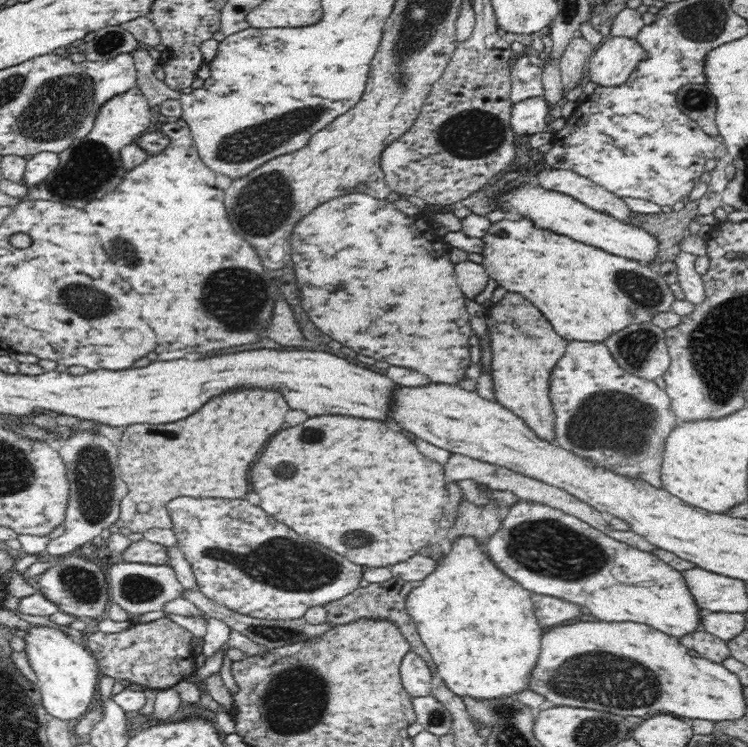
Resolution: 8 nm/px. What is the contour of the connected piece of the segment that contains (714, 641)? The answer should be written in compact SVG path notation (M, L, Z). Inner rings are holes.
M702 629L683 636L679 641L687 649L694 650L696 656L718 664L722 664L726 658L731 656L729 646L725 640Z

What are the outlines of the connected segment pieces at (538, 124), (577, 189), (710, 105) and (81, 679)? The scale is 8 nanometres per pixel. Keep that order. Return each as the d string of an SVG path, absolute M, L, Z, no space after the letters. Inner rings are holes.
M535 96L517 102L511 108L511 127L517 136L530 136L544 131L553 133L553 129L546 125L546 118L550 114L550 110L552 110L552 106L546 102L543 96Z
M550 169L543 170L532 176L531 182L538 184L546 190L566 193L576 200L582 201L586 206L604 212L618 220L628 222L633 219L633 210L614 193L608 192L586 177L576 175L572 171Z
M686 84L678 91L677 101L679 109L697 122L706 134L711 137L719 134L715 122L717 100L708 85Z
M37 626L28 630L25 637L25 653L28 655L30 666L37 676L39 698L48 712L48 716L72 725L90 712L90 704L94 700L98 687L98 665L86 647L73 641L62 630L48 626Z

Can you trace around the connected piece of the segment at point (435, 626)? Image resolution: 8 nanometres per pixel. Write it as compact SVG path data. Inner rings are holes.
M458 537L450 553L439 554L437 559L436 570L422 580L420 587L407 594L405 603L440 679L462 700L470 697L476 701L493 701L531 690L533 668L541 653L542 638L542 627L534 616L531 592L502 573L472 537Z

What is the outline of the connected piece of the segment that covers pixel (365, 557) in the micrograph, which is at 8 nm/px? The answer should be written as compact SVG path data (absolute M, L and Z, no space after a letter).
M352 416L308 418L304 424L298 424L298 426L288 428L288 430L278 431L270 440L270 444L266 444L266 448L257 456L256 462L250 469L250 482L252 482L254 492L260 497L259 506L270 516L276 518L277 521L284 522L286 526L290 526L300 536L304 536L304 538L308 538L312 542L318 542L318 544L322 544L326 548L332 548L334 552L345 556L349 562L358 564L360 567L366 566L369 569L390 568L396 564L406 562L424 546L430 548L430 540L432 540L434 532L438 528L444 504L448 500L448 491L445 486L447 481L445 480L442 464L422 456L412 440L408 440L400 432L390 430L390 426L386 422L360 420L360 418L352 418Z

